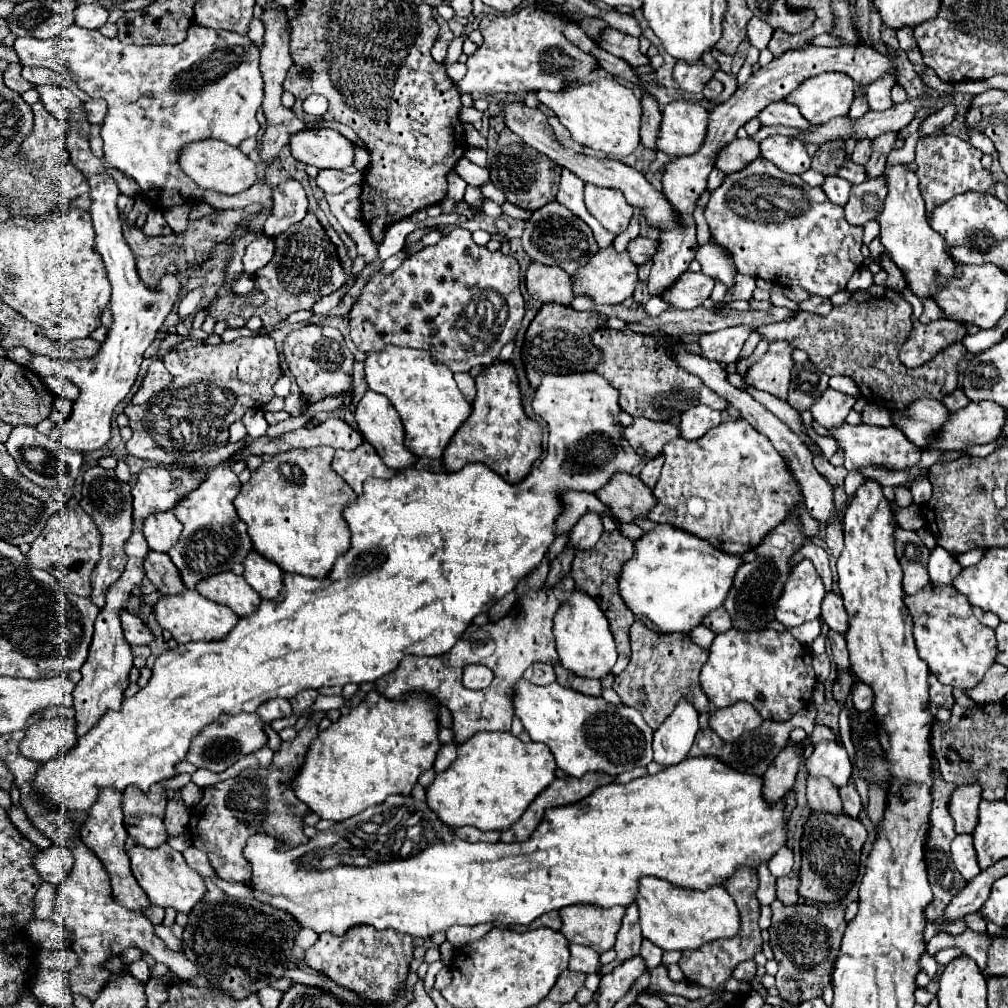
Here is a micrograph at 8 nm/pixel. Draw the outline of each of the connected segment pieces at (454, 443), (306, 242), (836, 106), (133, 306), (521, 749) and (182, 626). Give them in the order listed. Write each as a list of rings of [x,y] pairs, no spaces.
[[[495,361],[485,365],[475,381],[477,397],[473,401],[473,411],[449,441],[443,465],[449,471],[457,471],[467,463],[479,461],[499,473],[505,481],[519,483],[541,455],[541,427],[537,421],[529,419],[523,409],[517,369],[509,361]]]
[[[307,213],[303,221],[291,225],[287,231],[275,237],[275,255],[273,259],[255,273],[255,287],[267,297],[263,307],[229,307],[229,295],[223,299],[215,299],[209,305],[209,313],[215,319],[225,319],[227,315],[241,315],[245,321],[253,315],[263,319],[265,327],[275,327],[285,321],[291,313],[301,309],[311,309],[321,297],[335,293],[345,281],[347,273],[337,257],[337,249],[331,243],[327,231],[315,217],[315,213]]]
[[[821,73],[803,81],[789,97],[811,125],[845,117],[855,99],[855,81],[845,73]]]
[[[69,121],[67,129],[67,149],[71,155],[71,161],[79,171],[87,177],[87,183],[91,187],[91,219],[93,219],[93,229],[95,229],[95,251],[101,255],[107,277],[111,281],[111,313],[113,313],[113,327],[109,329],[107,339],[101,345],[101,351],[93,359],[81,359],[81,361],[65,361],[65,359],[49,359],[45,355],[31,355],[27,361],[27,367],[35,371],[37,375],[59,375],[71,379],[81,395],[73,405],[73,413],[69,419],[59,423],[57,427],[51,429],[49,439],[65,445],[71,451],[77,453],[91,453],[101,449],[109,439],[111,439],[111,419],[113,419],[113,409],[127,397],[131,391],[135,377],[139,373],[139,365],[143,361],[145,349],[151,345],[155,339],[155,333],[161,329],[165,317],[171,313],[173,303],[179,295],[179,279],[175,275],[165,275],[161,279],[159,291],[151,293],[149,287],[139,279],[137,269],[135,269],[135,259],[129,249],[129,245],[123,239],[123,223],[117,213],[117,199],[121,195],[115,179],[105,171],[101,159],[97,159],[89,147],[89,141],[85,135],[81,135],[75,125]]]
[[[477,733],[457,747],[457,761],[427,787],[427,805],[449,827],[473,825],[481,831],[507,831],[531,801],[555,779],[555,757],[545,743],[523,743],[513,733]]]
[[[187,589],[181,595],[161,597],[155,603],[153,613],[155,613],[159,625],[163,629],[167,629],[177,643],[225,639],[225,635],[229,635],[233,631],[233,627],[237,625],[237,621],[239,621],[239,617],[227,605],[217,605],[215,601],[209,601],[209,599],[201,597],[197,591],[191,591],[191,589]]]

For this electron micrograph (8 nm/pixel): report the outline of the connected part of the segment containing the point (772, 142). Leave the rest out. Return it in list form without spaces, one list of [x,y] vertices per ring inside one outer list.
[[[771,135],[761,141],[761,155],[785,173],[803,173],[811,165],[805,143],[795,137]]]

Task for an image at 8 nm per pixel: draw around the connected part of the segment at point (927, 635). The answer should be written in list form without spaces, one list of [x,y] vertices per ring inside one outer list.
[[[929,583],[929,587],[921,589],[917,595],[907,595],[905,605],[913,617],[913,635],[917,643],[917,651],[921,659],[927,661],[929,671],[939,679],[943,685],[951,687],[961,687],[961,689],[971,689],[975,687],[987,673],[987,669],[995,663],[997,659],[997,637],[995,629],[985,627],[979,623],[979,619],[971,611],[971,603],[965,595],[961,595],[955,587],[945,587],[945,585],[935,585]]]

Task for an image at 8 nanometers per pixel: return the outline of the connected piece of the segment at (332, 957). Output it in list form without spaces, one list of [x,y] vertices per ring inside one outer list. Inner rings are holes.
[[[357,925],[345,935],[321,933],[319,941],[305,951],[305,961],[309,967],[329,975],[339,985],[373,1003],[391,1003],[393,995],[405,987],[409,965],[413,961],[411,941],[409,935],[397,935],[397,931],[379,931],[371,925]]]

